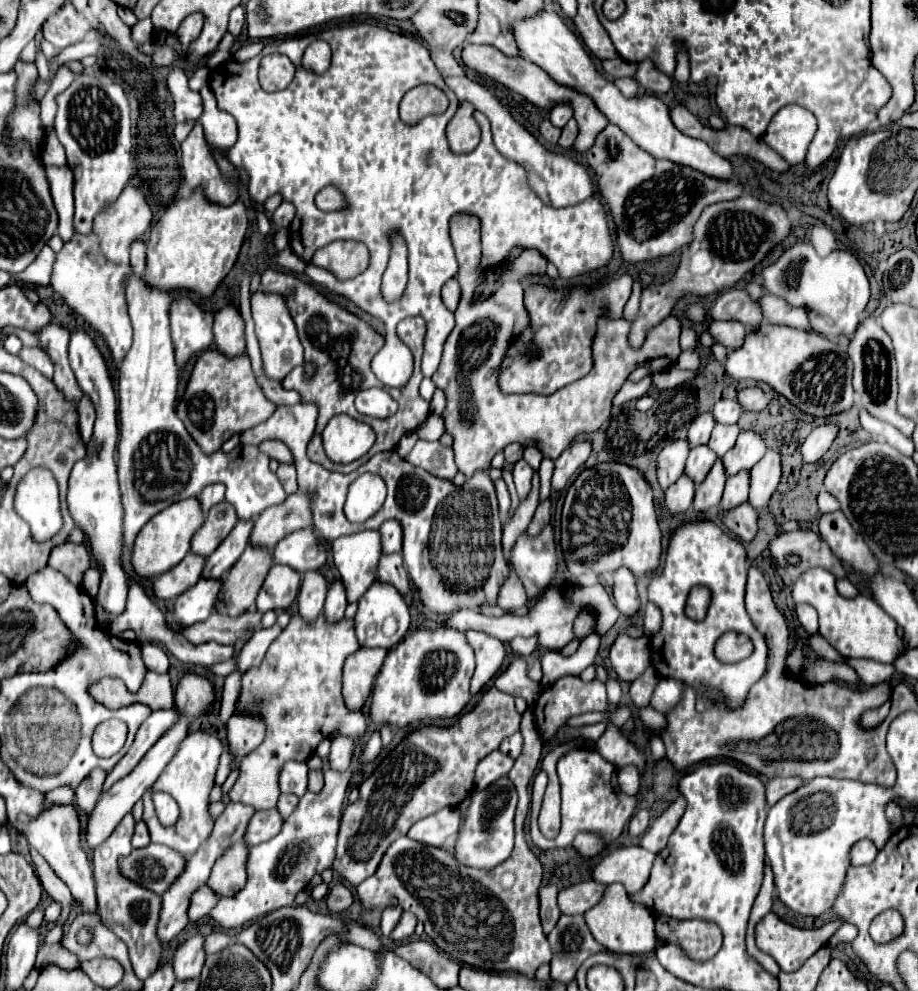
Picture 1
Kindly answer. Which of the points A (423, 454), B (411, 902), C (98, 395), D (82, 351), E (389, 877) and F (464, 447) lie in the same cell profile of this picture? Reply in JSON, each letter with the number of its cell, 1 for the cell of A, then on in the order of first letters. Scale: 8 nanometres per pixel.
{"A":1,"B":2,"C":3,"D":3,"E":2,"F":4}

